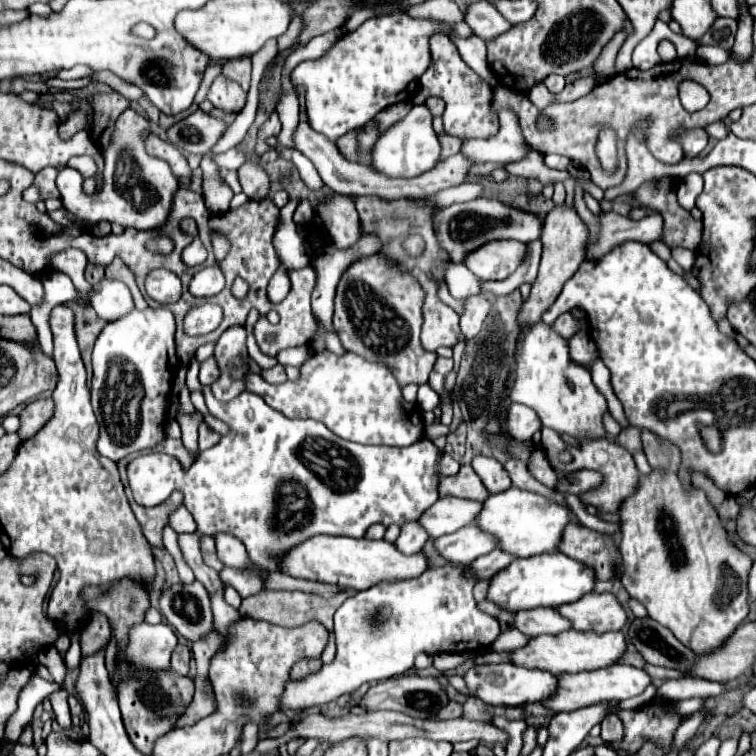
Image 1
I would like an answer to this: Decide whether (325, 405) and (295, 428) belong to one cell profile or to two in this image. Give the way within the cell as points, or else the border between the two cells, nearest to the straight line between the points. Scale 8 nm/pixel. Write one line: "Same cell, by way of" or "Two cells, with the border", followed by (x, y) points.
Two cells, with the border (247, 391), (262, 397), (272, 409), (280, 411), (286, 417), (310, 418), (323, 423), (332, 433), (335, 433), (342, 439), (359, 444), (394, 446)

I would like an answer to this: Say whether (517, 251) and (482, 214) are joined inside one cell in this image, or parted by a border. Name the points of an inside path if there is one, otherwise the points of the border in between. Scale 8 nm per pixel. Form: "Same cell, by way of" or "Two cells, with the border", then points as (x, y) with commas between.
Two cells, with the border (464, 264), (466, 257), (470, 253), (473, 253), (476, 249), (481, 249), (492, 241), (516, 240), (527, 244)

